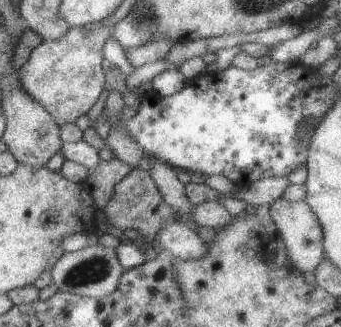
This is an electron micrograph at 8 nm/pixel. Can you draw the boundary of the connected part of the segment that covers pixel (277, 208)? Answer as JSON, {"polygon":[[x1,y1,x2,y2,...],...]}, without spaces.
{"polygon":[[280,196,270,204,269,214,277,229,277,234,281,237,285,254,292,263,292,267,300,271,302,275,306,271,312,273,314,267,325,255,322,247,321,227,310,206,304,201,289,201]]}

